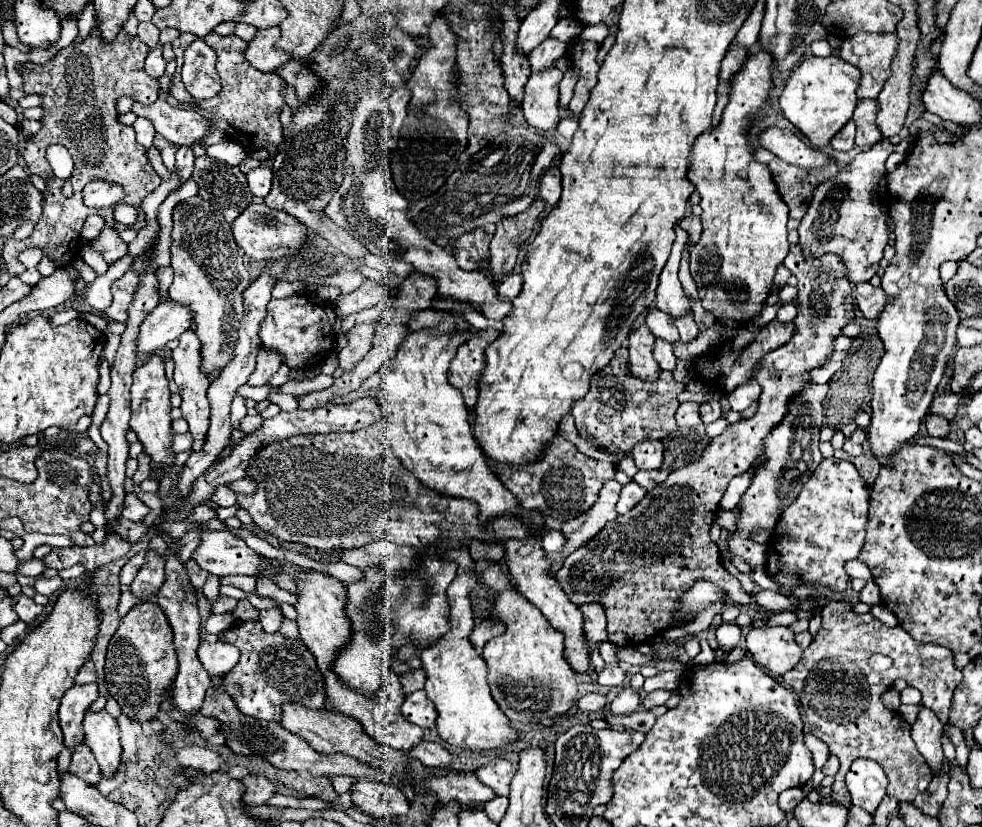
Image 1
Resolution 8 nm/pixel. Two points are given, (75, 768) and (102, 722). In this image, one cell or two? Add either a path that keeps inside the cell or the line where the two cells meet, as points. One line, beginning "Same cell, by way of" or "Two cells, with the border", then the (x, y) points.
Two cells, with the border (83, 742), (92, 750), (92, 753), (94, 754), (94, 757), (96, 758), (98, 765), (100, 766), (100, 771), (103, 777)

